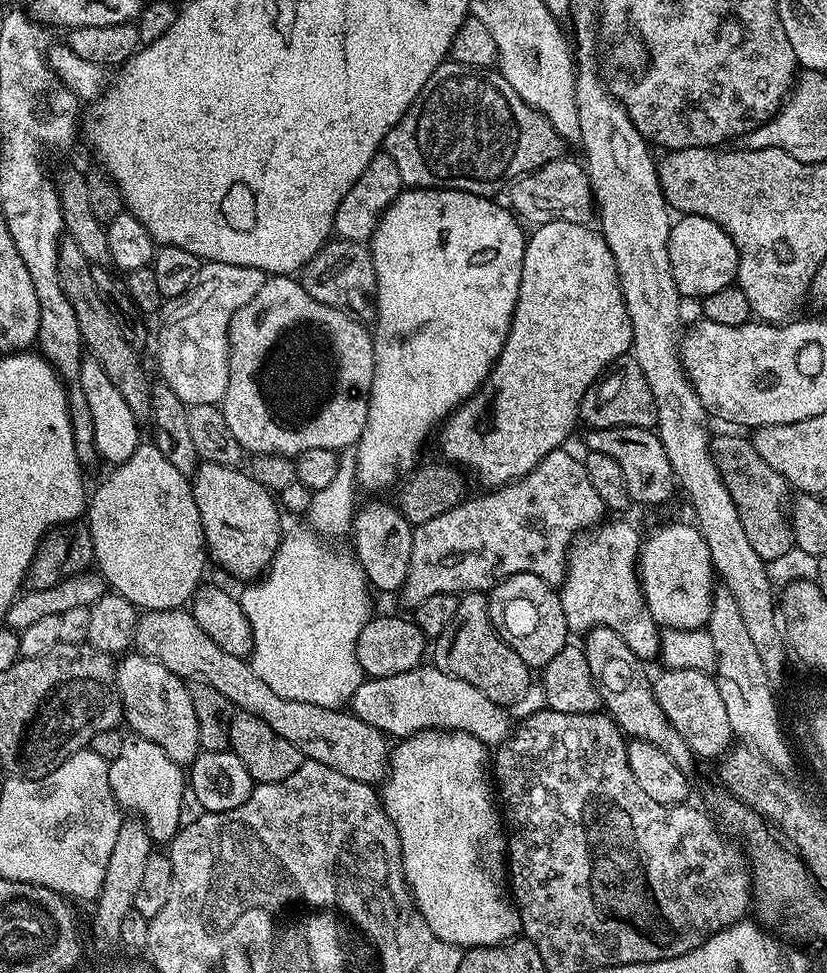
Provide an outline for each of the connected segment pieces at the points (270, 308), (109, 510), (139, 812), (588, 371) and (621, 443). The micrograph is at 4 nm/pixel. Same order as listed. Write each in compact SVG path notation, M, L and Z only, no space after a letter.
M269 275L262 286L258 286L258 294L242 306L234 314L228 331L228 385L222 401L222 411L226 418L226 426L230 426L230 434L238 438L238 442L249 453L277 452L279 456L295 458L302 450L330 450L339 453L341 448L355 446L360 440L362 430L366 426L368 399L374 382L374 346L372 332L364 329L357 317L347 313L343 308L326 306L326 302L318 302L318 298L310 298L300 284L299 279L292 276Z
M141 442L134 450L134 454L130 454L130 458L126 458L126 462L115 465L109 472L112 473L105 478L104 484L97 486L96 493L93 496L91 493L90 499L86 504L86 527L94 546L95 567L100 575L103 576L105 585L122 598L129 600L137 610L153 612L154 610L184 608L195 596L197 588L201 587L203 580L200 579L204 576L204 556L206 560L202 518L198 514L198 502L194 502L194 494L192 493L189 477L184 476L178 470L174 470L174 465L171 462L166 462L166 457L162 455L162 450L158 450L158 446L151 442Z
M139 738L125 739L122 754L118 754L118 758L109 763L108 777L112 796L117 804L125 813L131 814L143 824L152 841L171 841L180 831L180 811L184 805L186 772L181 765L174 763L170 754L162 750L162 746Z
M546 222L535 225L531 229L524 245L524 261L522 262L522 282L518 286L518 302L514 306L512 325L508 331L506 342L502 346L502 354L496 360L492 373L484 379L484 385L476 391L470 399L459 404L448 419L439 425L438 437L440 436L440 452L445 461L453 466L459 466L465 473L476 475L476 480L481 484L481 489L491 490L500 488L512 480L521 480L527 472L534 470L546 454L557 451L560 444L572 432L572 427L580 420L580 403L590 390L592 385L620 359L632 347L632 327L630 318L626 314L626 302L622 298L622 290L618 282L618 270L614 266L614 254L610 254L610 246L606 246L604 237L595 227L578 222Z
M614 426L613 428L589 427L584 436L585 449L588 452L607 454L618 462L622 478L626 478L626 490L629 501L635 504L664 504L674 492L674 477L670 458L662 446L659 435L651 428L638 426Z

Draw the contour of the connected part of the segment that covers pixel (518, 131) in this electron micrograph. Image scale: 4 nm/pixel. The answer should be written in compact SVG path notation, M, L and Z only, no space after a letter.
M449 58L436 67L434 74L430 74L410 110L406 110L394 130L386 134L382 148L390 158L394 158L401 185L409 188L453 188L492 198L497 195L495 192L503 193L520 176L541 168L546 162L561 159L563 152L560 151L566 148L566 144L554 126L550 126L538 110L520 98L518 90L514 90L498 70L474 68Z

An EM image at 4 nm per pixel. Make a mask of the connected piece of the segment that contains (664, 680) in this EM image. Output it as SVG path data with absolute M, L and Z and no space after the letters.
M668 668L662 672L664 673L660 677L657 675L654 680L656 697L658 698L658 706L662 706L666 718L674 726L674 730L678 730L678 734L684 736L684 741L692 747L693 753L697 757L723 757L729 751L730 743L728 744L728 740L731 741L733 735L730 717L726 715L726 706L722 702L722 694L718 694L715 679L707 671L699 672L696 669Z

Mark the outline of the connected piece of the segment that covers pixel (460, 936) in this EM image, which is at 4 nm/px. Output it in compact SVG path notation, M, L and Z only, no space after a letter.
M443 730L416 732L413 736L403 737L397 744L400 745L397 748L395 745L390 752L388 774L384 777L382 787L379 789L380 800L384 803L390 822L394 822L394 830L398 830L400 857L404 860L404 877L408 883L408 889L412 892L416 909L422 914L422 918L426 918L426 926L430 926L430 930L434 930L434 934L442 938L442 942L457 944L461 950L485 948L513 939L521 931L520 914L510 895L510 877L506 867L506 828L502 823L497 801L494 799L494 784L490 779L489 749L469 732L445 732Z

